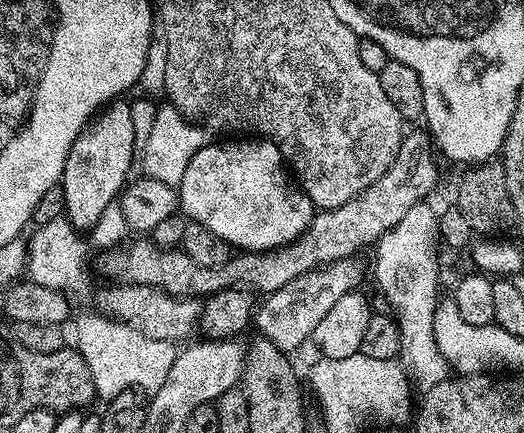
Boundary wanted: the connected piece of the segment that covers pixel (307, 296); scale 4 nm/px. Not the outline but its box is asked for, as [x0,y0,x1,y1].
[254,258,366,354]

